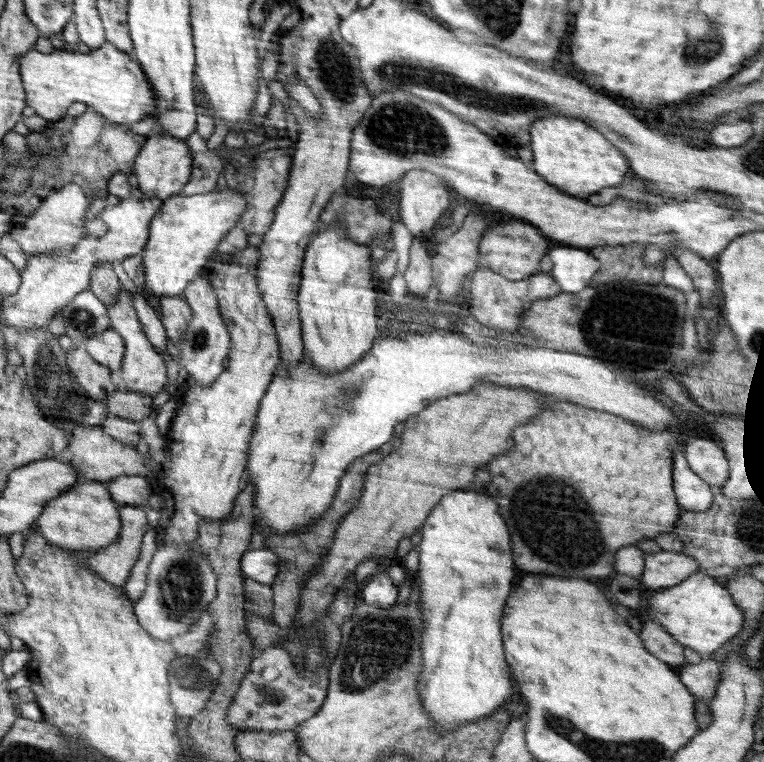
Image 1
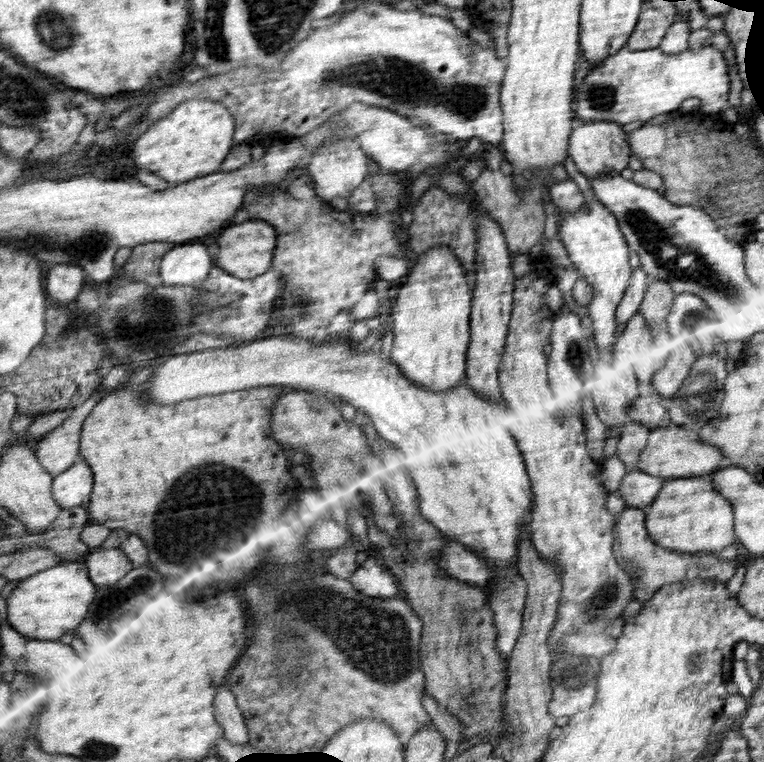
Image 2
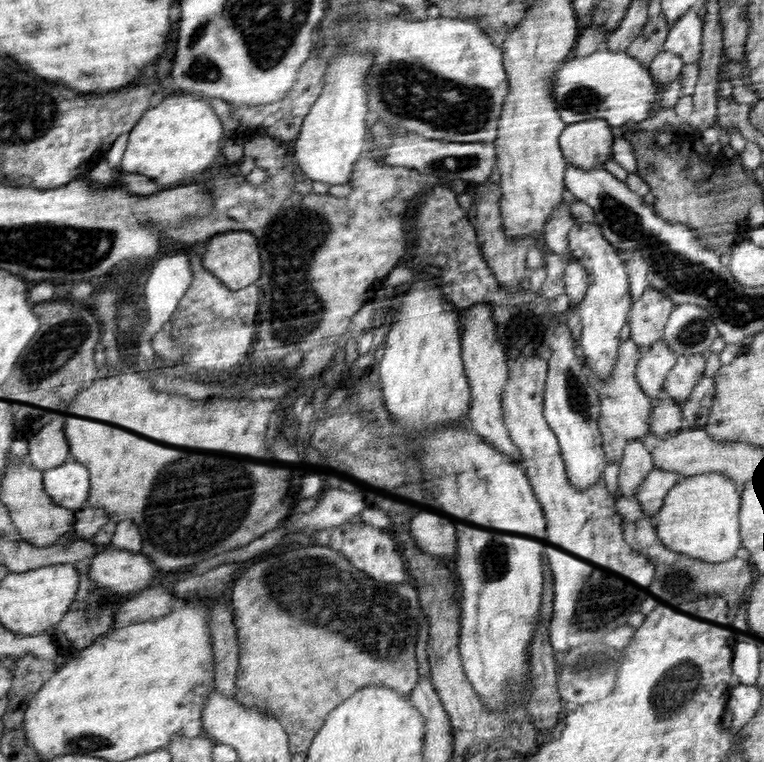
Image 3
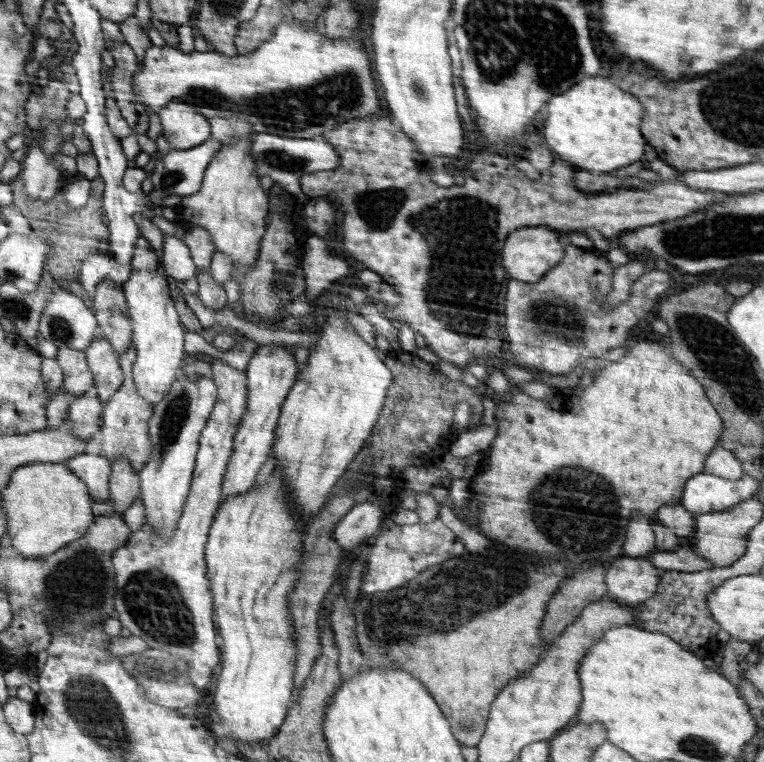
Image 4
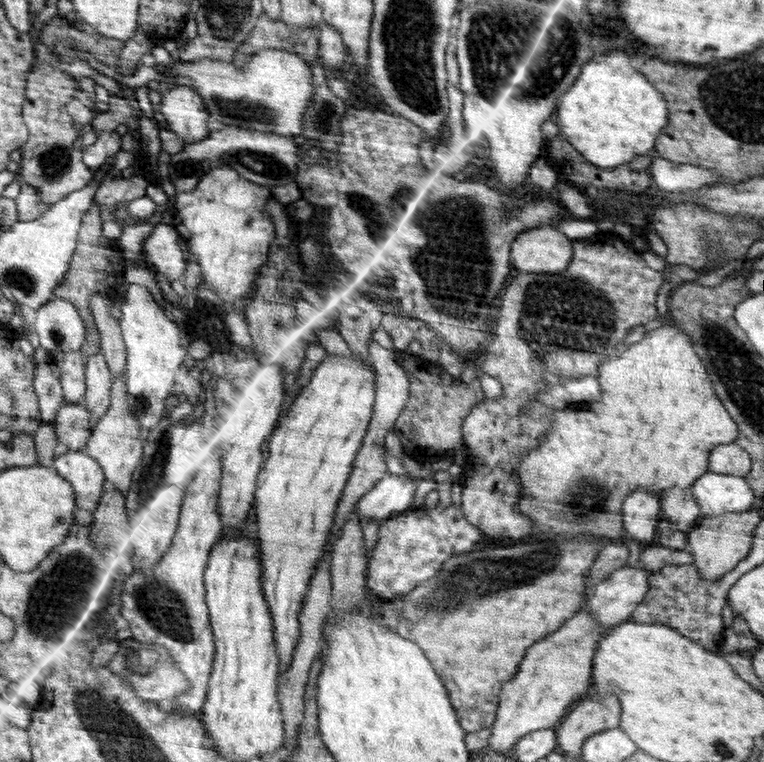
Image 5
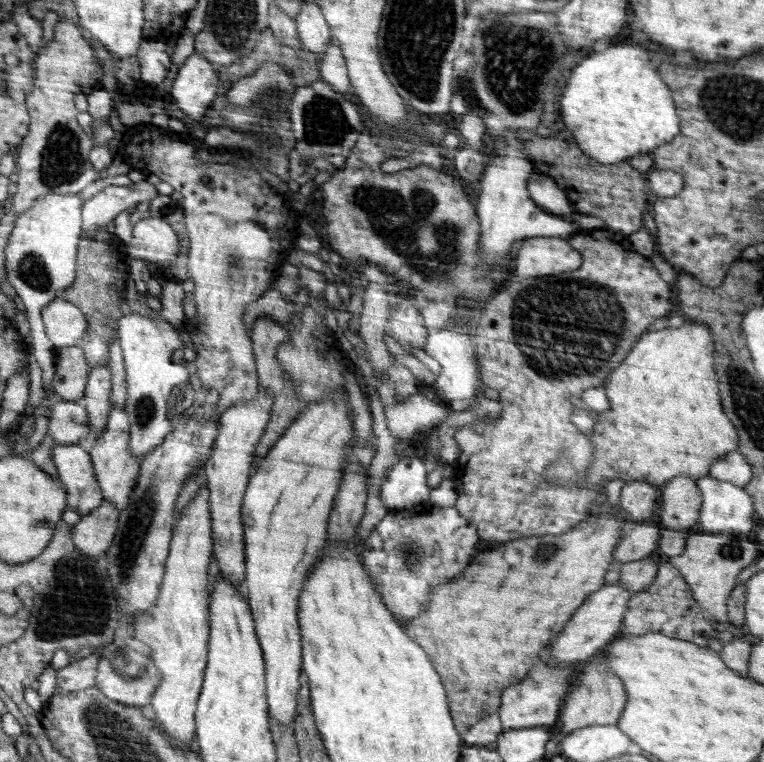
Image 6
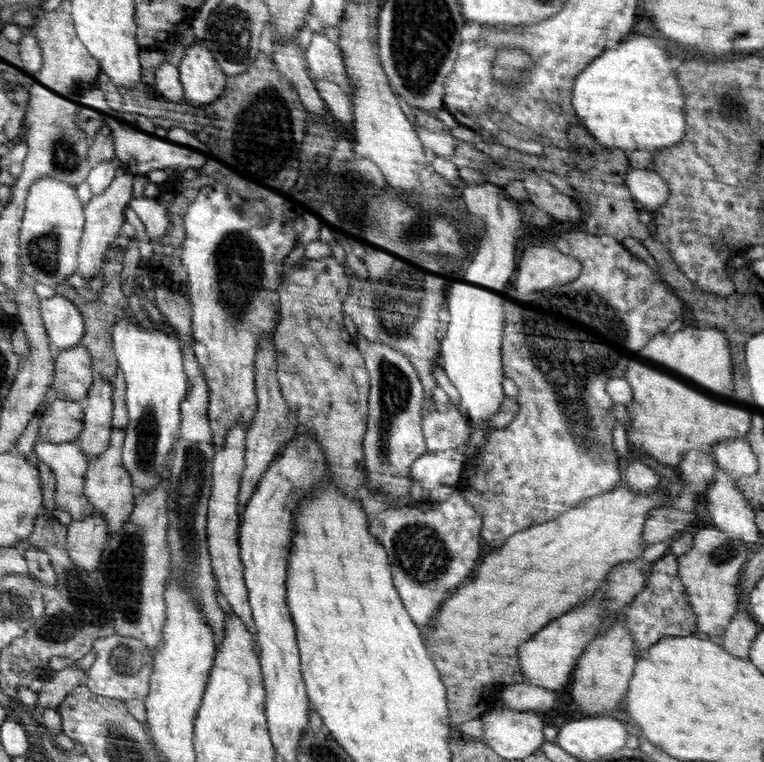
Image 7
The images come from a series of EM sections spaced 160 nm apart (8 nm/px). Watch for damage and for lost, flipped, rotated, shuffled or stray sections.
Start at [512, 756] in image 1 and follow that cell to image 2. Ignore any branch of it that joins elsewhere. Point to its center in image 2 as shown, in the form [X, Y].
[225, 711]

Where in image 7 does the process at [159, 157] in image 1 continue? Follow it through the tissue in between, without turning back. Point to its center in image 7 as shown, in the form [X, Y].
[203, 81]

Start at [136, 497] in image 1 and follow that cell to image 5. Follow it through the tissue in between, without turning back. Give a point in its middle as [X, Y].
[85, 474]

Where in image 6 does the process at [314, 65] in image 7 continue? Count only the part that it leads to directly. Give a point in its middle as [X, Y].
[315, 34]

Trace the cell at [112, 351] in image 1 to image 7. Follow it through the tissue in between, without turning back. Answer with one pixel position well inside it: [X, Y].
[94, 440]

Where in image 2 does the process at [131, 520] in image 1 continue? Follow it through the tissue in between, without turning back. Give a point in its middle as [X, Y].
[651, 567]

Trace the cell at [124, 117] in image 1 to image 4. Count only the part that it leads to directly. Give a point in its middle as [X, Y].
[301, 84]

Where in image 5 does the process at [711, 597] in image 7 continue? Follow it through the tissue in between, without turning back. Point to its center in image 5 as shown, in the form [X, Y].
[719, 543]

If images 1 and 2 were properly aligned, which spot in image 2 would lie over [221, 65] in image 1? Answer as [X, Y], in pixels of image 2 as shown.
[547, 62]

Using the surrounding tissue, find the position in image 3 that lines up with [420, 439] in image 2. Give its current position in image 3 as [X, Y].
[410, 451]

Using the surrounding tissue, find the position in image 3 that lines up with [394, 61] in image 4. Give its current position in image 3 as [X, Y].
[369, 62]

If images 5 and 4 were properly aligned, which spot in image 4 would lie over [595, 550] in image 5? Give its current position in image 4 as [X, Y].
[591, 555]

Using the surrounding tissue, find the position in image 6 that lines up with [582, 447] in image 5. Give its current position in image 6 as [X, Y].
[578, 452]

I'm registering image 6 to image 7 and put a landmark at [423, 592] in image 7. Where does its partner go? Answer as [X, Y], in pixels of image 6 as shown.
[421, 596]

